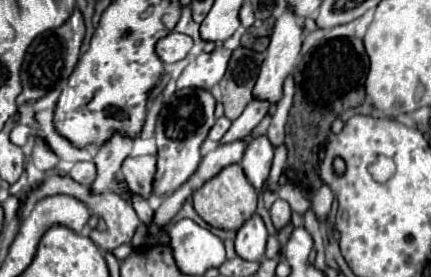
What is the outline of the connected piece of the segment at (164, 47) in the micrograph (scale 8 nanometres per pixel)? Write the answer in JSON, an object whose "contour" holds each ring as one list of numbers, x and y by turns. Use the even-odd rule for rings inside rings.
{"contour":[[172,32,168,34,166,38,162,38,156,46,158,50,158,56,164,64,174,64,174,62,180,62,188,56,190,48,192,48,192,38,186,36,186,34,178,34,178,32]]}

